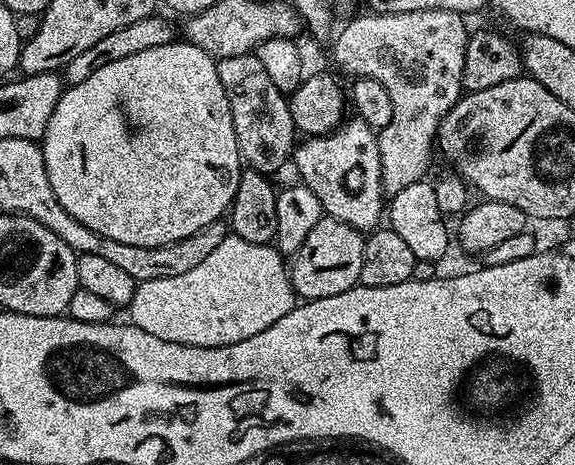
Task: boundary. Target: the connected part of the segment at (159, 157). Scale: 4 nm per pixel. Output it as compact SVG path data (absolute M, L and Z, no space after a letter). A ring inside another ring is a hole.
M175 39L169 45L160 47L148 47L148 51L136 51L136 55L128 55L128 59L116 59L116 63L100 67L100 71L92 71L92 75L88 75L84 83L63 88L62 96L52 111L52 119L48 119L48 127L40 138L40 144L44 167L48 171L48 183L52 183L52 191L56 191L60 207L64 207L64 211L72 219L76 219L93 233L116 243L132 243L132 247L164 247L164 243L176 243L200 231L200 227L219 220L231 208L244 170L228 95L224 91L224 83L220 83L218 61L185 39Z

